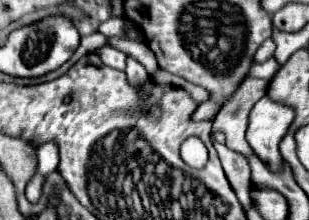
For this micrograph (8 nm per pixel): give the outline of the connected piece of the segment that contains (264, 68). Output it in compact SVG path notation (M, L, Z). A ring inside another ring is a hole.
M274 56L270 57L265 63L256 64L250 68L246 78L248 77L258 77L266 80L270 80L278 71L278 64Z

